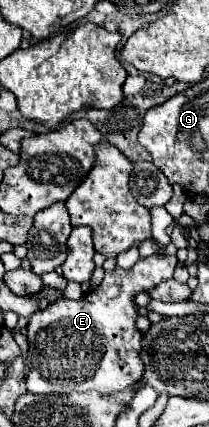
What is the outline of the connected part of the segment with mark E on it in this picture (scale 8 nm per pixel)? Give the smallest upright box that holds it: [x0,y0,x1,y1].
[26,255,178,395]

